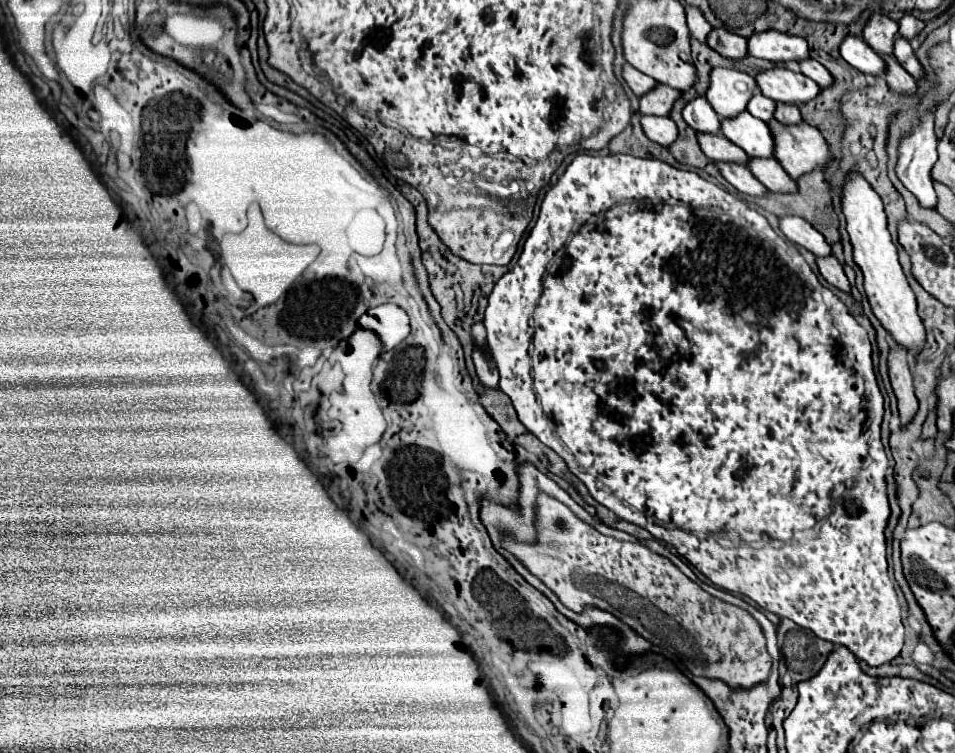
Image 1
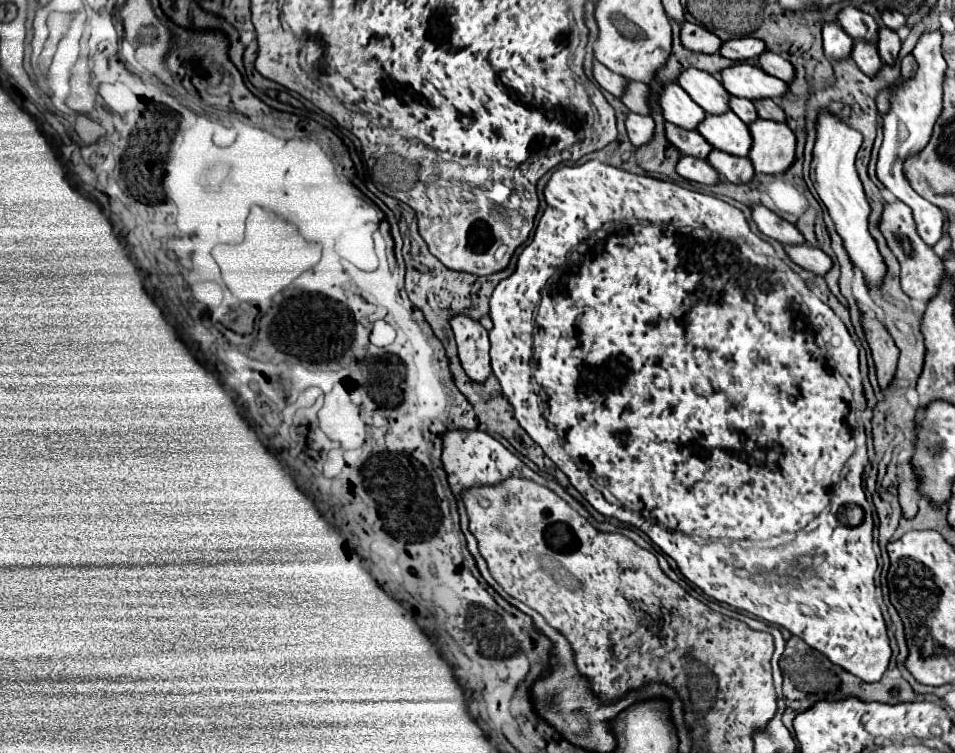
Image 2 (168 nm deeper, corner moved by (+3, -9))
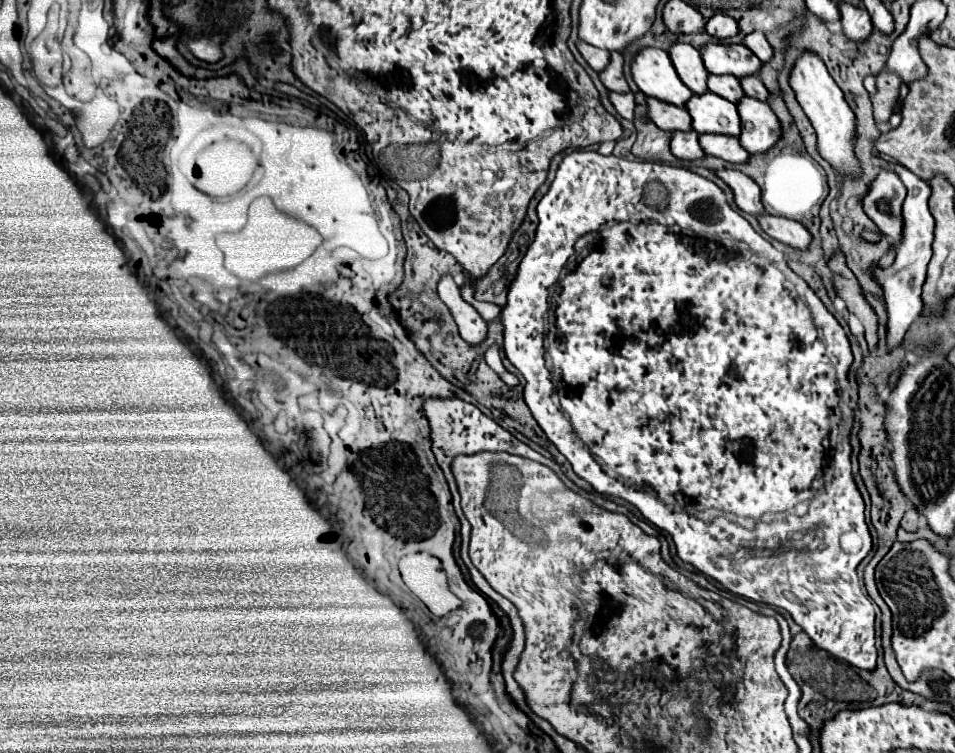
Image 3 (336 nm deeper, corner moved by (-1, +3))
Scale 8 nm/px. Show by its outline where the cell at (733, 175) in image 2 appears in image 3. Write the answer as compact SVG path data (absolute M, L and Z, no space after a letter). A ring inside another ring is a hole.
M699 135L699 145L707 155L719 157L729 163L745 163L749 159L749 153L743 149L737 137L725 137L725 135Z

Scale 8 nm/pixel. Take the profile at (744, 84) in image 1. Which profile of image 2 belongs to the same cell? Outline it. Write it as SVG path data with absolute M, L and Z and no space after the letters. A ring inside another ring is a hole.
M689 67L681 71L681 75L677 77L677 83L689 93L689 97L693 97L697 105L705 109L705 113L717 115L717 113L729 111L729 105L727 105L729 93L721 85L721 81L715 79L711 73Z

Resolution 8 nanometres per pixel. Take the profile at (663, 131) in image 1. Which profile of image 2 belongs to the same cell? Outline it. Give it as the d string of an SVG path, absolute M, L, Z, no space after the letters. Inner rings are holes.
M629 113L625 119L625 127L627 127L627 135L631 139L631 143L635 147L645 145L651 137L653 137L653 129L655 123L649 115L639 115L639 113Z

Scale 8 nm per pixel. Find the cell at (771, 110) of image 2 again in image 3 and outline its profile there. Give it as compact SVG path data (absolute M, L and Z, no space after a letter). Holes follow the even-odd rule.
M743 77L741 83L743 83L743 89L747 91L749 97L759 99L759 101L767 101L769 99L769 91L765 89L765 85L763 85L763 81L759 77Z

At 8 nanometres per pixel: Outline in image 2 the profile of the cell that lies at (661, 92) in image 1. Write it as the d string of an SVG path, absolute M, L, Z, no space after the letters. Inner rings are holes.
M627 81L627 89L621 95L621 103L629 109L635 111L639 115L649 115L649 105L647 105L647 95L649 89L645 83L637 83L637 81Z

